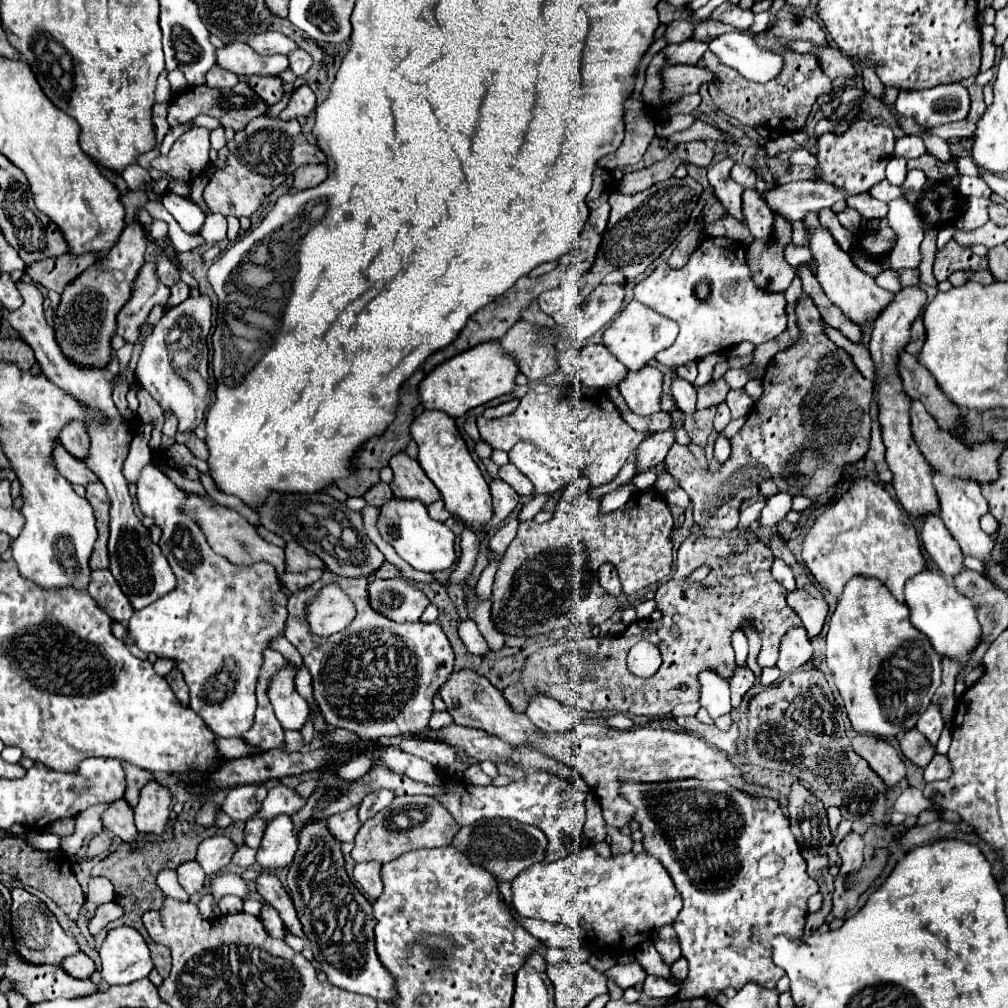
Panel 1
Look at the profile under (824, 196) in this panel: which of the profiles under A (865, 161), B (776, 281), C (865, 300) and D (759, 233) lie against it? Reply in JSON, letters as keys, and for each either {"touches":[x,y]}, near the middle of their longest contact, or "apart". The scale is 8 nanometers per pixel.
{"A":{"touches":[825,182]},"B":{"touches":[784,218]},"C":{"touches":[809,213]},"D":{"touches":[767,205]}}

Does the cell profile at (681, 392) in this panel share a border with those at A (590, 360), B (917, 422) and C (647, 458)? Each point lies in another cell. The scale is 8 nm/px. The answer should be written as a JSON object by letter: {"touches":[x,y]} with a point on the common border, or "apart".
{"A":"apart","B":"apart","C":"apart"}

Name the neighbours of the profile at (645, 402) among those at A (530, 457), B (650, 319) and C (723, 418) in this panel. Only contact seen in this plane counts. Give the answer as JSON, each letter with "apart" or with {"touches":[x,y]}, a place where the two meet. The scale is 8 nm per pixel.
{"A":"apart","B":{"touches":[637,369]},"C":"apart"}

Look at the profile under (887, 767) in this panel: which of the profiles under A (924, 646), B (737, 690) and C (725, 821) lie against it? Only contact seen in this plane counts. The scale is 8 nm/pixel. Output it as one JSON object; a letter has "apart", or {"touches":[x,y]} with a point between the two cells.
{"A":{"touches":[875,735]},"B":"apart","C":"apart"}

